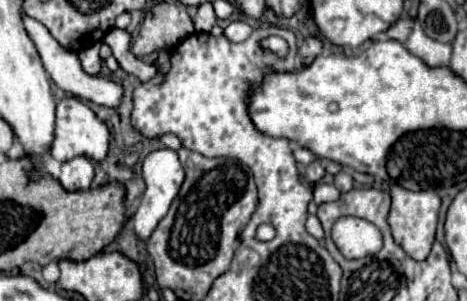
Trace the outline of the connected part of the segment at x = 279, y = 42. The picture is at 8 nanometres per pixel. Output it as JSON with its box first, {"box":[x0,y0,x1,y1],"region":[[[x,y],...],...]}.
{"box":[260,35,288,59],"region":[[[278,35],[264,37],[264,39],[260,41],[260,47],[262,47],[262,51],[274,53],[274,55],[278,55],[280,59],[284,59],[286,53],[288,53],[288,43],[286,43],[282,37],[278,37]]]}

